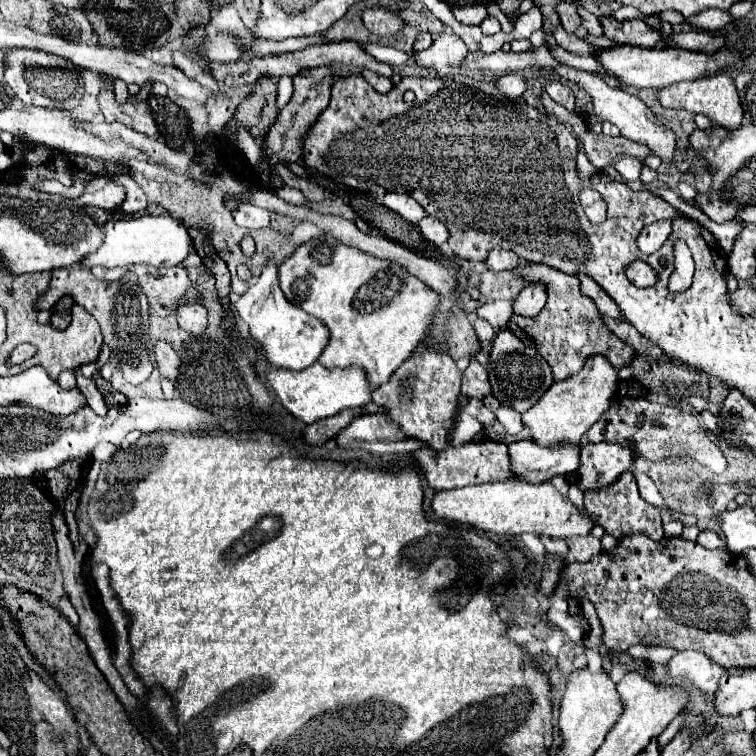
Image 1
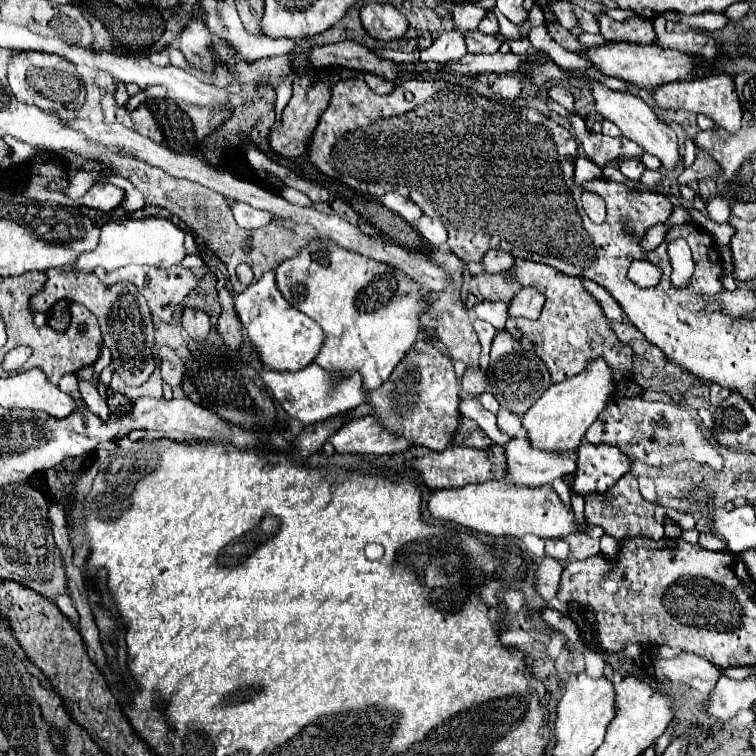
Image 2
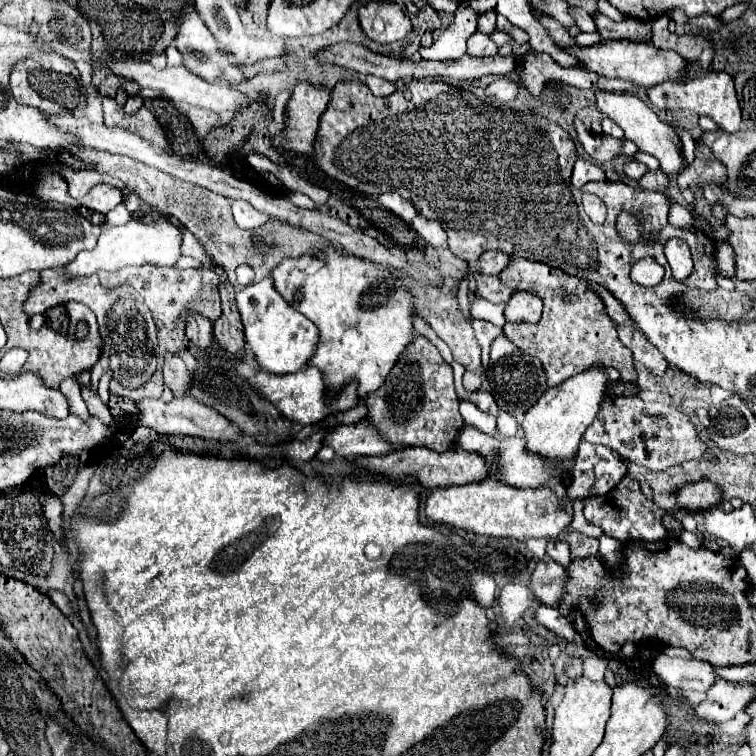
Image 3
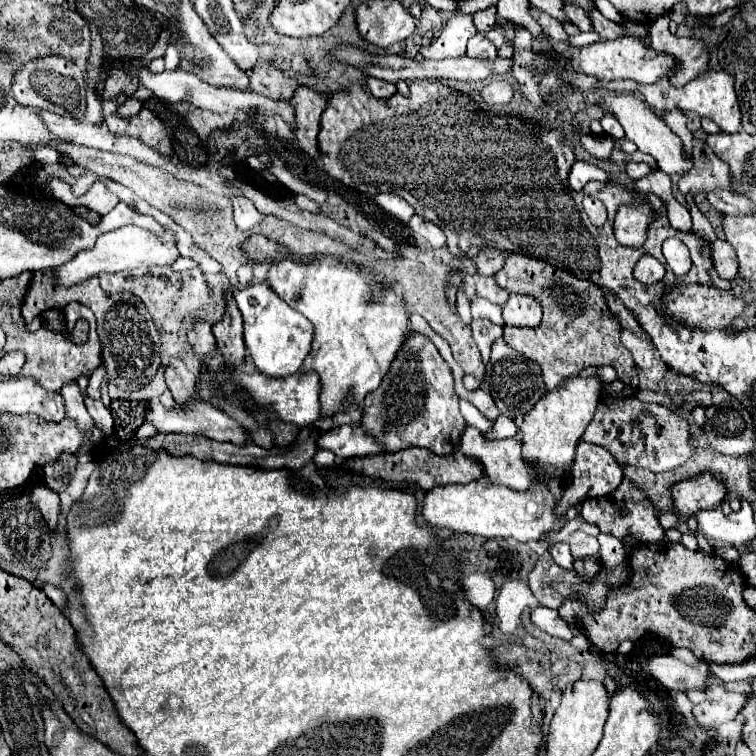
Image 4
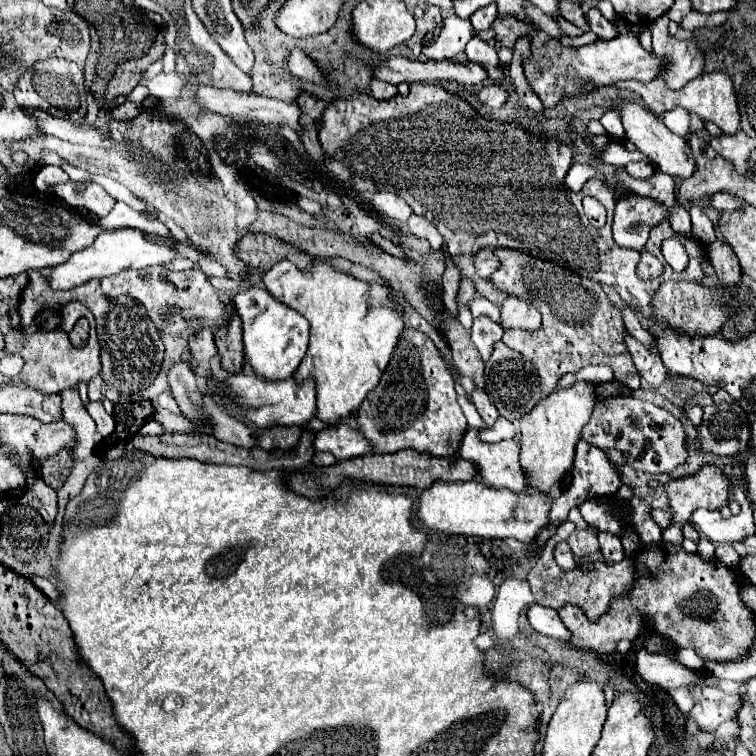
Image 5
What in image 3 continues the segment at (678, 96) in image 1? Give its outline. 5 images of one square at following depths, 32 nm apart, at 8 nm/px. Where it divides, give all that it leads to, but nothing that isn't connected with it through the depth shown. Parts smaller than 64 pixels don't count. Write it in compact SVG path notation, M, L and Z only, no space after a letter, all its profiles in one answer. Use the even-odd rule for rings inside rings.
M710 72L710 74L702 74L686 82L662 82L658 86L646 88L646 92L648 92L650 102L660 110L692 110L698 116L712 118L726 132L740 130L740 124L742 124L740 104L738 104L734 80L730 74Z

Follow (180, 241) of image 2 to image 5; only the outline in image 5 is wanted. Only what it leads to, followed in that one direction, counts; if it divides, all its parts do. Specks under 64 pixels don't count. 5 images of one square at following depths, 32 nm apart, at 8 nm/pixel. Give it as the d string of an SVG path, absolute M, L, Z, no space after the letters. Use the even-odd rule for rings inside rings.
M120 228L114 232L102 232L96 238L92 248L84 248L80 252L74 252L74 256L70 256L70 260L66 264L50 268L48 278L50 278L52 288L68 290L68 288L80 286L92 278L110 276L110 274L118 274L124 270L138 270L138 268L146 268L146 266L154 266L154 264L166 264L166 262L174 260L174 256L176 256L174 246L146 240L146 234L138 228Z

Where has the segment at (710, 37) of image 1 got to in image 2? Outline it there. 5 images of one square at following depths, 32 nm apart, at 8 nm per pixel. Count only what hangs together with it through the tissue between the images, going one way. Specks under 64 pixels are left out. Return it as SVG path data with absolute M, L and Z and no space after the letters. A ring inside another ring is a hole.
M660 16L654 20L654 30L658 34L658 44L662 48L674 48L688 52L692 56L704 56L706 60L714 58L718 52L718 40L704 32L666 32L666 18Z

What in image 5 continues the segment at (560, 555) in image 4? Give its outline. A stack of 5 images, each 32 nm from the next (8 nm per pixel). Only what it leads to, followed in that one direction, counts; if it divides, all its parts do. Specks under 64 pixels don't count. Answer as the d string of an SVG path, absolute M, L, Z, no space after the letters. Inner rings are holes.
M566 542L556 544L556 548L554 548L554 560L556 560L556 564L562 570L574 570L576 568L576 560L574 560L574 556L570 552L570 546Z

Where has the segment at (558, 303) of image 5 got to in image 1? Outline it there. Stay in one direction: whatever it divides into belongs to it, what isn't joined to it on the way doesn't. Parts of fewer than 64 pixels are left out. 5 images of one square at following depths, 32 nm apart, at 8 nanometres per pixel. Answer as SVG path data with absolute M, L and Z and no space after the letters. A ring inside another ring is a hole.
M524 264L520 266L520 270L528 282L544 280L544 284L548 284L548 302L536 318L513 315L507 327L520 340L524 340L524 344L532 344L540 352L540 356L548 360L554 372L554 380L562 380L576 374L582 368L584 360L592 354L604 354L618 370L630 364L634 356L634 348L624 344L614 332L610 332L602 324L596 304L590 298L582 296L576 276L558 272L542 264Z

